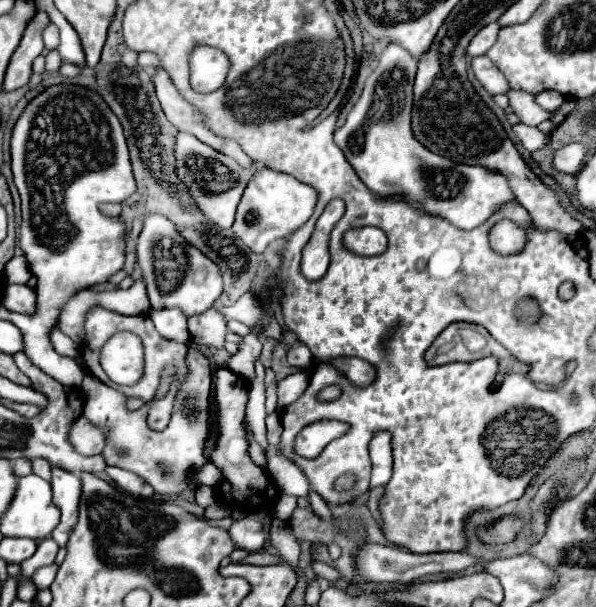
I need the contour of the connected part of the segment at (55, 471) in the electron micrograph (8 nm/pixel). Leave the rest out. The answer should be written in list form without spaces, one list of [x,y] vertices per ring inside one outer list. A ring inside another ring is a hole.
[[[52,467],[52,493],[54,503],[58,503],[58,509],[62,511],[60,525],[54,529],[52,539],[58,543],[58,547],[66,545],[66,539],[70,535],[70,527],[74,527],[78,519],[78,499],[80,499],[80,477],[76,473],[70,473],[60,467]]]

